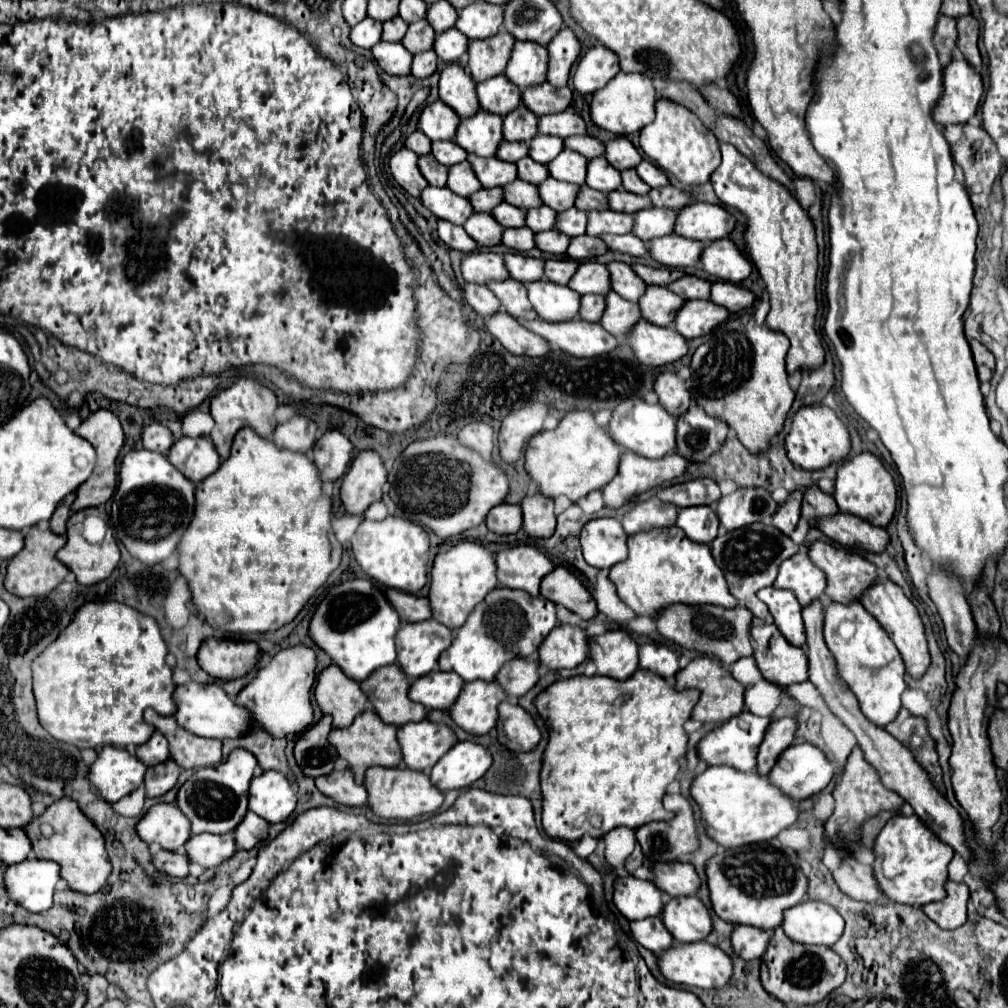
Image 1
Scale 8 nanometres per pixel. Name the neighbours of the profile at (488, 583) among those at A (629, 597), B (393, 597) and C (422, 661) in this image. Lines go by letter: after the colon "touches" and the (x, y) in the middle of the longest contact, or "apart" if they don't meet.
A: apart
B: touches (430, 606)
C: touches (442, 624)

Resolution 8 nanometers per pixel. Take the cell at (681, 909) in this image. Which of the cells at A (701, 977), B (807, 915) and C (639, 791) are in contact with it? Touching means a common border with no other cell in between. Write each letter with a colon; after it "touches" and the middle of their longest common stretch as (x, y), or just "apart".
A: touches (689, 942)
B: apart
C: apart

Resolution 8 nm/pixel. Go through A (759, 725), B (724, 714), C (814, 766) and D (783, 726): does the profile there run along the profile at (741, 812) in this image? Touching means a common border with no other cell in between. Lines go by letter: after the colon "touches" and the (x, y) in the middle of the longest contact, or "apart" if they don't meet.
A: touches (730, 766)
B: apart
C: touches (781, 790)
D: touches (761, 774)

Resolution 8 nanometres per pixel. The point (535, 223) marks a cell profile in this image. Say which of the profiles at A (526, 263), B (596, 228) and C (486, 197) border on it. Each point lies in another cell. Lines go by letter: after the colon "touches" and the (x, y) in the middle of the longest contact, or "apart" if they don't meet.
A: apart
B: apart
C: apart

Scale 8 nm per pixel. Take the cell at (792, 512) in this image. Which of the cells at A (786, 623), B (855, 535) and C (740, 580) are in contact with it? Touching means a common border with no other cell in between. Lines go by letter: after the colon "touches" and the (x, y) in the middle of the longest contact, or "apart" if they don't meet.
A: apart
B: apart
C: touches (780, 530)

